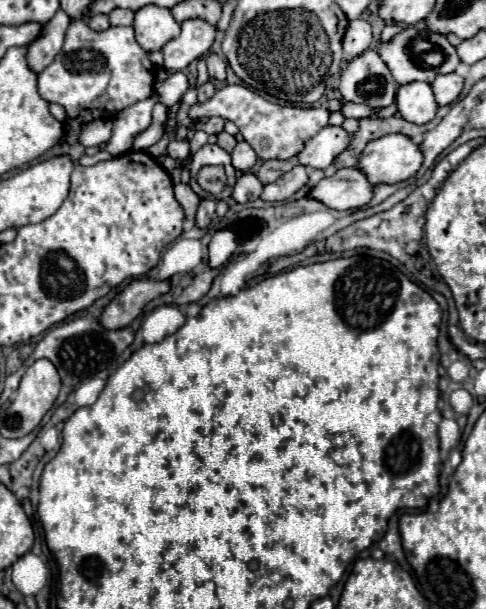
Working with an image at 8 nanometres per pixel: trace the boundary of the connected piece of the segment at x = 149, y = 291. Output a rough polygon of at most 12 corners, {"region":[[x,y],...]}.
{"region":[[132,280],[98,316],[108,330],[126,328],[170,282]]}

